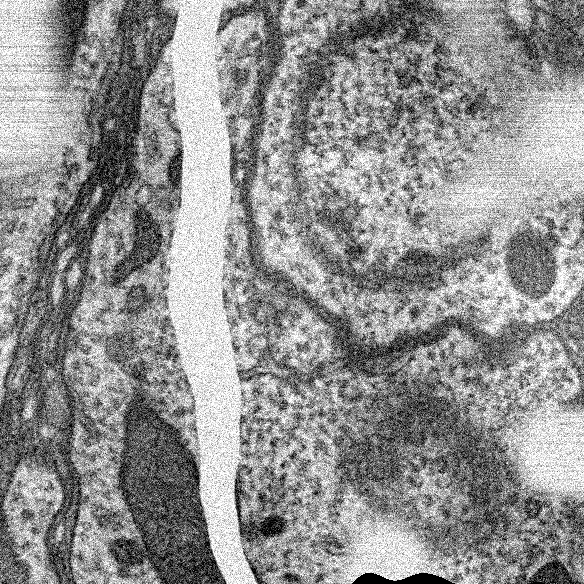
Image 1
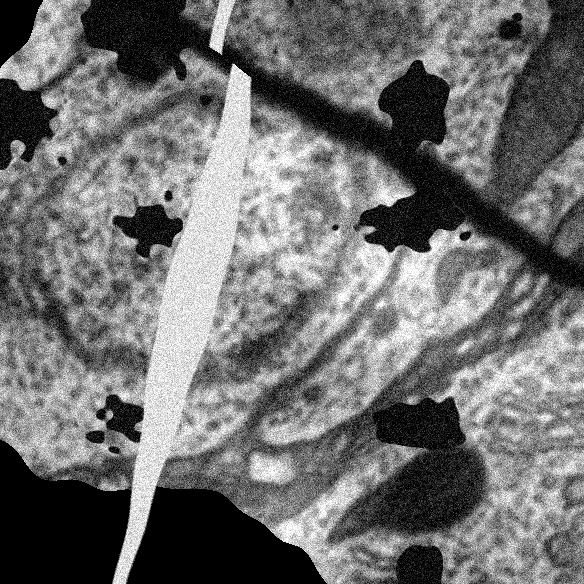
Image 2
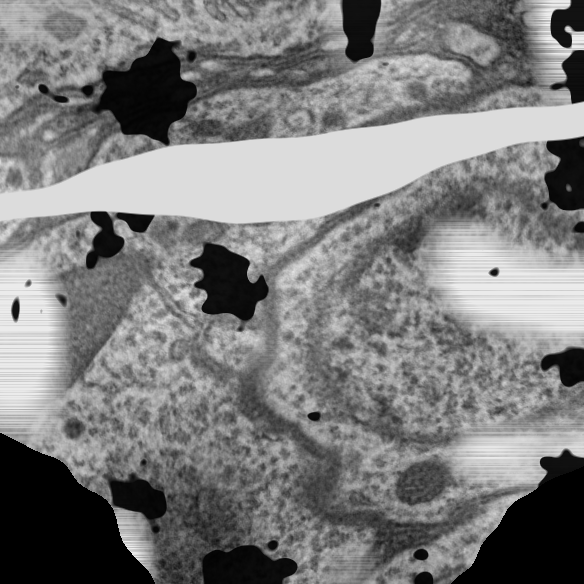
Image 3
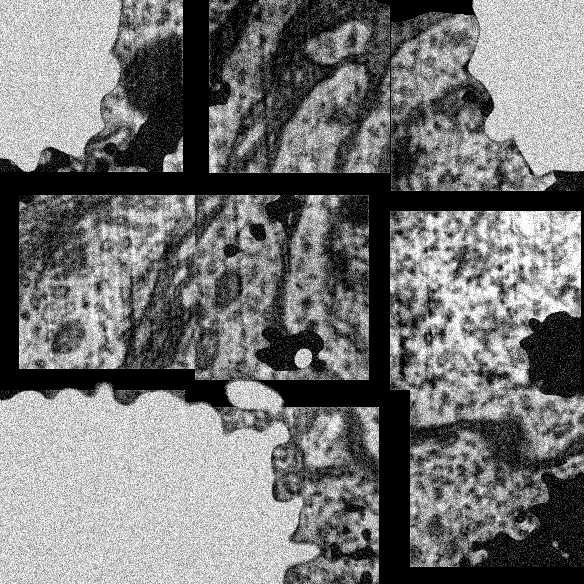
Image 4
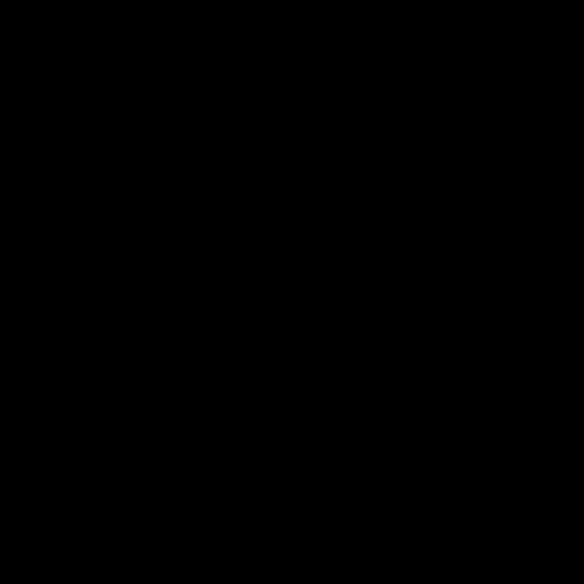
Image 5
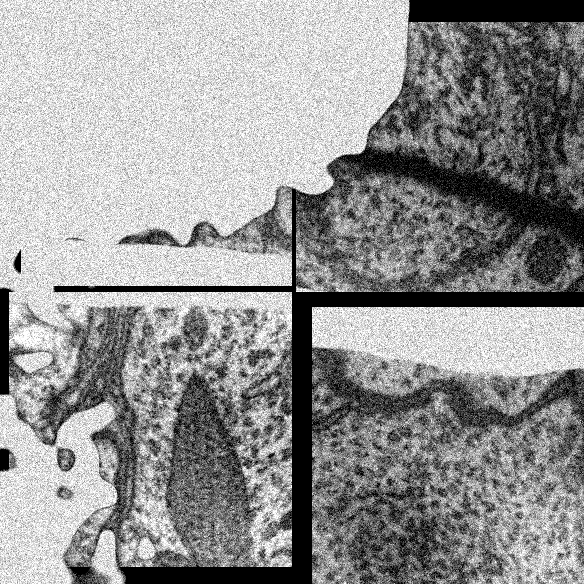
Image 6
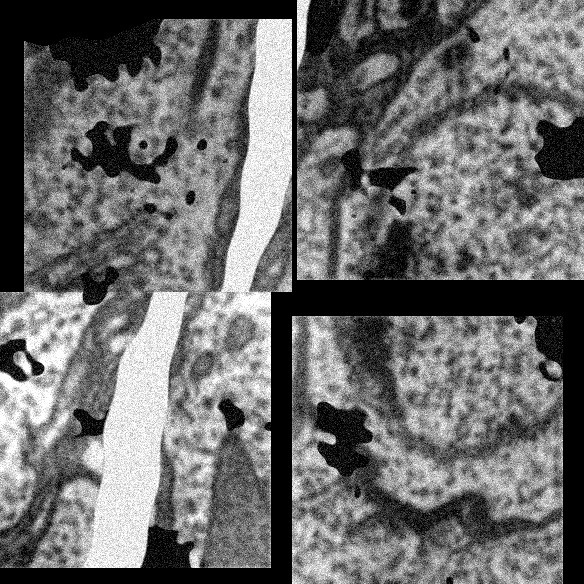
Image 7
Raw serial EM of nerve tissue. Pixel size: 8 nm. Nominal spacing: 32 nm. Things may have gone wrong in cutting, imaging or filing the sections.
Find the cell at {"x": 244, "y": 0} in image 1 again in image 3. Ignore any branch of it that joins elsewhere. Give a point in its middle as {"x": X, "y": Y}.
{"x": 482, "y": 49}

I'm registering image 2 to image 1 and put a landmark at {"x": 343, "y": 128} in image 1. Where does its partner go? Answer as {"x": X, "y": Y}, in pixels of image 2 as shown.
{"x": 257, "y": 290}

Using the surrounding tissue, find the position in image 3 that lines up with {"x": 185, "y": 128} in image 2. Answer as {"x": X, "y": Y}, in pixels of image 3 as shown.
{"x": 417, "y": 411}

